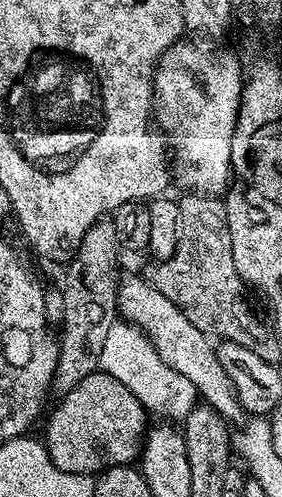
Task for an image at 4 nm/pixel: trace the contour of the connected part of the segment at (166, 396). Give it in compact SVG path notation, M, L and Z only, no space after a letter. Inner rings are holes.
M116 321L111 326L105 336L105 346L101 348L98 370L109 373L109 377L117 377L117 381L121 381L121 385L125 385L125 389L129 389L129 393L133 393L148 412L157 411L163 417L186 417L196 406L197 392L193 381L189 381L189 377L181 377L177 369L169 369L169 365L161 361L155 347L147 340L147 334L132 323Z

